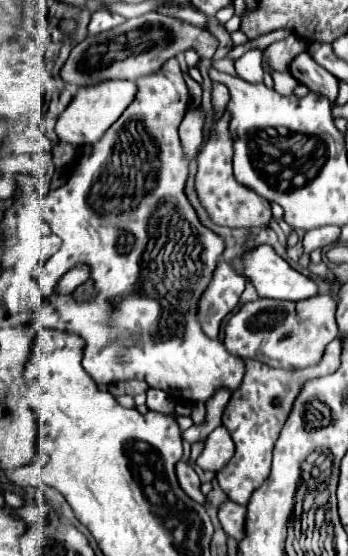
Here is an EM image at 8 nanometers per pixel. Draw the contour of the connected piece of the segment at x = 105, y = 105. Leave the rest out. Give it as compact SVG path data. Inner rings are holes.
M106 81L96 87L80 87L78 93L72 97L70 105L64 109L64 113L58 117L56 123L56 135L62 143L80 147L80 145L94 145L102 139L106 129L118 119L118 115L130 105L136 93L136 83L132 81Z

